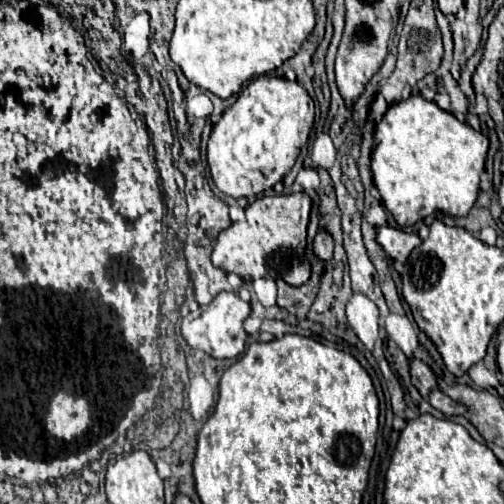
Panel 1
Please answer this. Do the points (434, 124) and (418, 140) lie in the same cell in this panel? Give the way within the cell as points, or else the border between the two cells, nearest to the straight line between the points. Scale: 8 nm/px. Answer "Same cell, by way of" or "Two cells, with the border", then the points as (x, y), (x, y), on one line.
Same cell, by way of (430, 136)

